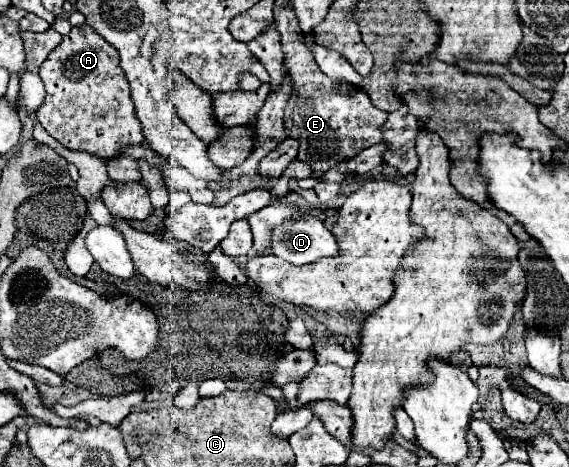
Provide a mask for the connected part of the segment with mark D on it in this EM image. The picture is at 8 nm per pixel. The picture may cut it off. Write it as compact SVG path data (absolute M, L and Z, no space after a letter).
M316 217L286 221L272 231L272 253L292 265L306 265L340 253L332 231Z

